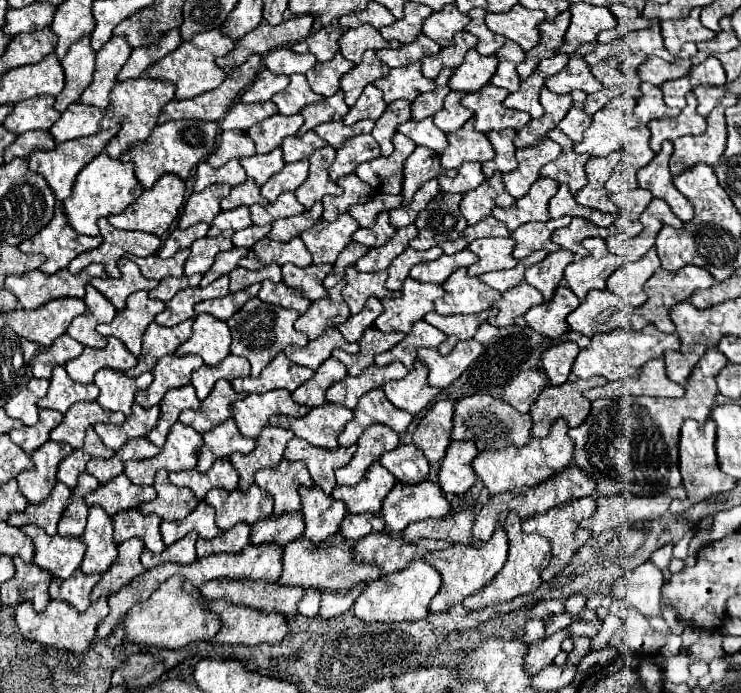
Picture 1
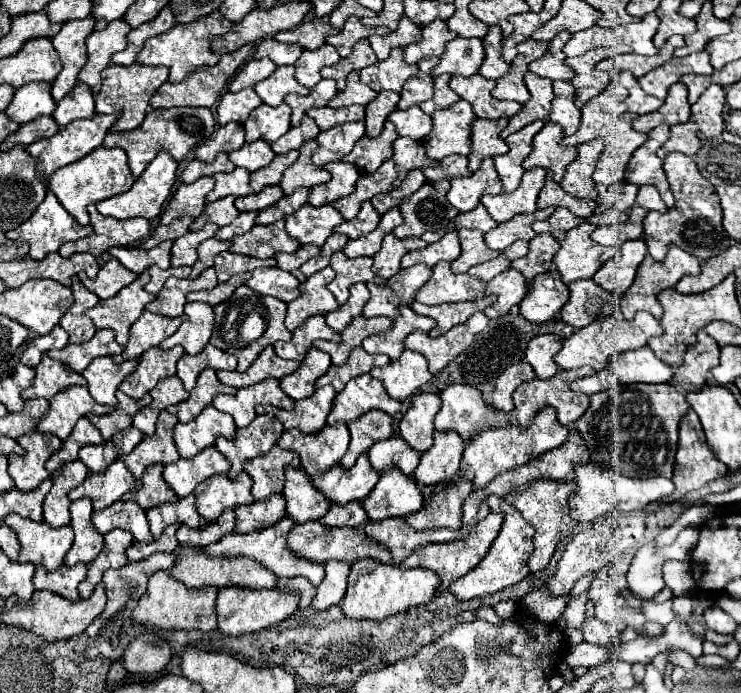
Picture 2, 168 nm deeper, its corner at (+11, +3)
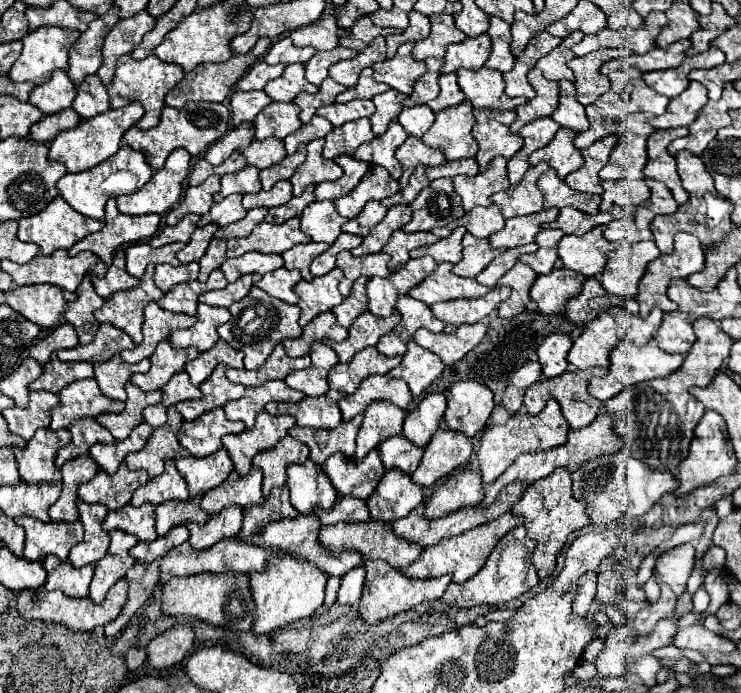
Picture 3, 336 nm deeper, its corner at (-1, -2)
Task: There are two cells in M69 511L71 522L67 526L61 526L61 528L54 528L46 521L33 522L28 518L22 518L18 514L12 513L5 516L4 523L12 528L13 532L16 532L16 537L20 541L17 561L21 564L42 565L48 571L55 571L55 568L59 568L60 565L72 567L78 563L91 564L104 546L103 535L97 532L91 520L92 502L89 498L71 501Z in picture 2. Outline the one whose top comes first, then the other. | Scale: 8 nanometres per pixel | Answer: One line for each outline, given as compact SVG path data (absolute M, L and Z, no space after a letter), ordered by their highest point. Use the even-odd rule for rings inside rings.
M89 498L71 501L69 511L69 526L73 528L75 538L70 551L64 556L63 565L72 567L78 563L91 564L104 546L103 535L97 532L91 520L92 502Z
M13 513L3 520L20 541L18 562L42 565L48 571L55 571L63 565L64 556L75 538L73 528L69 525L54 528L46 521L33 522Z

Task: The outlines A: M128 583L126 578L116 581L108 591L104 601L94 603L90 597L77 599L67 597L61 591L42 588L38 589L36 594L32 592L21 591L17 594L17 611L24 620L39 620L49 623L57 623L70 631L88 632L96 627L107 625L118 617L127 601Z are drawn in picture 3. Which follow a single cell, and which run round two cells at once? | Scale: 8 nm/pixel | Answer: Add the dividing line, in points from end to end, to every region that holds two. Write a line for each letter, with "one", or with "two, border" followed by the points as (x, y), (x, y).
A: one

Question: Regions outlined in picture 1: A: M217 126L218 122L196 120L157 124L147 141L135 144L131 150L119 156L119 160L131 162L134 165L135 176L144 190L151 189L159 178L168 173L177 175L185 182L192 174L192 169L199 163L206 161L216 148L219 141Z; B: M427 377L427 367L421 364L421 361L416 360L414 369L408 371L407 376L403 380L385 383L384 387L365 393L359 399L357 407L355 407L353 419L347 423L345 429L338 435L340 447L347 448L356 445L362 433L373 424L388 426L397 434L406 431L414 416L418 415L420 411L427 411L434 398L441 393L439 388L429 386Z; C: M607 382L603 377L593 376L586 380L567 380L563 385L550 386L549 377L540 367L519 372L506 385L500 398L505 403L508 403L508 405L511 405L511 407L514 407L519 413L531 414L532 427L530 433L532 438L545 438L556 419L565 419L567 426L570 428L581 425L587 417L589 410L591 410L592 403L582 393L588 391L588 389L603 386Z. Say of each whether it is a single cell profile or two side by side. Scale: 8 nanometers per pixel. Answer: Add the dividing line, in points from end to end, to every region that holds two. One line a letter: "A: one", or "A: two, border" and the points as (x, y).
A: one
B: two, border (382, 388), (383, 394), (393, 405), (413, 416)
C: two, border (549, 386), (538, 395), (529, 409), (530, 413)

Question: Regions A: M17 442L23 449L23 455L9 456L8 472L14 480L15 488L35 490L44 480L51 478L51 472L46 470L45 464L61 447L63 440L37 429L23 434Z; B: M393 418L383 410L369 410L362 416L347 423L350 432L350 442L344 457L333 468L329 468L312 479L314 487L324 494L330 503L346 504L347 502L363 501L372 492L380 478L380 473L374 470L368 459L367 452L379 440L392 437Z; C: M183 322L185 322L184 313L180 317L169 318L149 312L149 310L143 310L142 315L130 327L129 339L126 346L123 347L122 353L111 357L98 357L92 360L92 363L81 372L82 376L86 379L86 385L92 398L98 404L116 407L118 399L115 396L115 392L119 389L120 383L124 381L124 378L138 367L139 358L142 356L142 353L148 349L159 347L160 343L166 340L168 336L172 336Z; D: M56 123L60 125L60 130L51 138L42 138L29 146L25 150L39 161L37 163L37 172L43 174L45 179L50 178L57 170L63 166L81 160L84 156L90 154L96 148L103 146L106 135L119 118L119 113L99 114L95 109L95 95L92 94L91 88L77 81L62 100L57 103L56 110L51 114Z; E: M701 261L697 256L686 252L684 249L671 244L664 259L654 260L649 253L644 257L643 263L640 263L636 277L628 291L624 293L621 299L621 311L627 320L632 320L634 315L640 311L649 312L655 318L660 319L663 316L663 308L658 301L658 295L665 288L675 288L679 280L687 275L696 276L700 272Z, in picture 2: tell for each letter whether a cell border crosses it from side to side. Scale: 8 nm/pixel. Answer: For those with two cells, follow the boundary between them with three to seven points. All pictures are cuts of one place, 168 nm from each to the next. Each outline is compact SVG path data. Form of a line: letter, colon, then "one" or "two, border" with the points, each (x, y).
A: one
B: two, border (366, 453), (362, 453), (350, 467), (347, 468), (339, 464)
C: two, border (111, 357), (116, 363), (130, 358), (138, 359)
D: two, border (96, 113), (87, 118), (75, 119), (60, 127)
E: one

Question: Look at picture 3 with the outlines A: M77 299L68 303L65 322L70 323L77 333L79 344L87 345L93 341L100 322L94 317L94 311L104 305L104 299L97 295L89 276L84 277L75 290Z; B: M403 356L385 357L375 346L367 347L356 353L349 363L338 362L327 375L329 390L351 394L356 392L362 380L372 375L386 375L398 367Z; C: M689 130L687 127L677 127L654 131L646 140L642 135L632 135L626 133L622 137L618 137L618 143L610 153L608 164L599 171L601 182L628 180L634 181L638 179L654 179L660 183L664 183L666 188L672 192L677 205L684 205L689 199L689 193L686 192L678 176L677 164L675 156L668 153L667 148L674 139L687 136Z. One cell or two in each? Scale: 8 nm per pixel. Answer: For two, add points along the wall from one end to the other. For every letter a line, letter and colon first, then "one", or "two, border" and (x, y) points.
A: one
B: one
C: two, border (647, 140), (646, 164), (642, 168), (645, 178)

